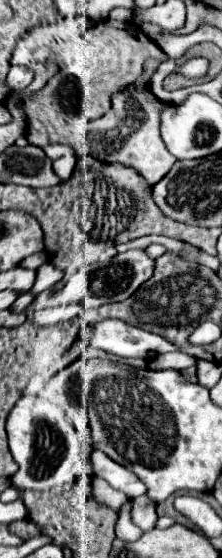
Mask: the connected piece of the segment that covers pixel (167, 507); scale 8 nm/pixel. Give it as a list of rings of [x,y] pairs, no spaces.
[[[177,491],[177,493],[173,493],[171,497],[167,497],[163,503],[157,503],[157,513],[159,513],[159,515],[169,515],[169,517],[177,519],[177,511],[173,509],[173,501],[175,501],[177,495],[183,495],[183,493],[185,493],[185,491]]]

